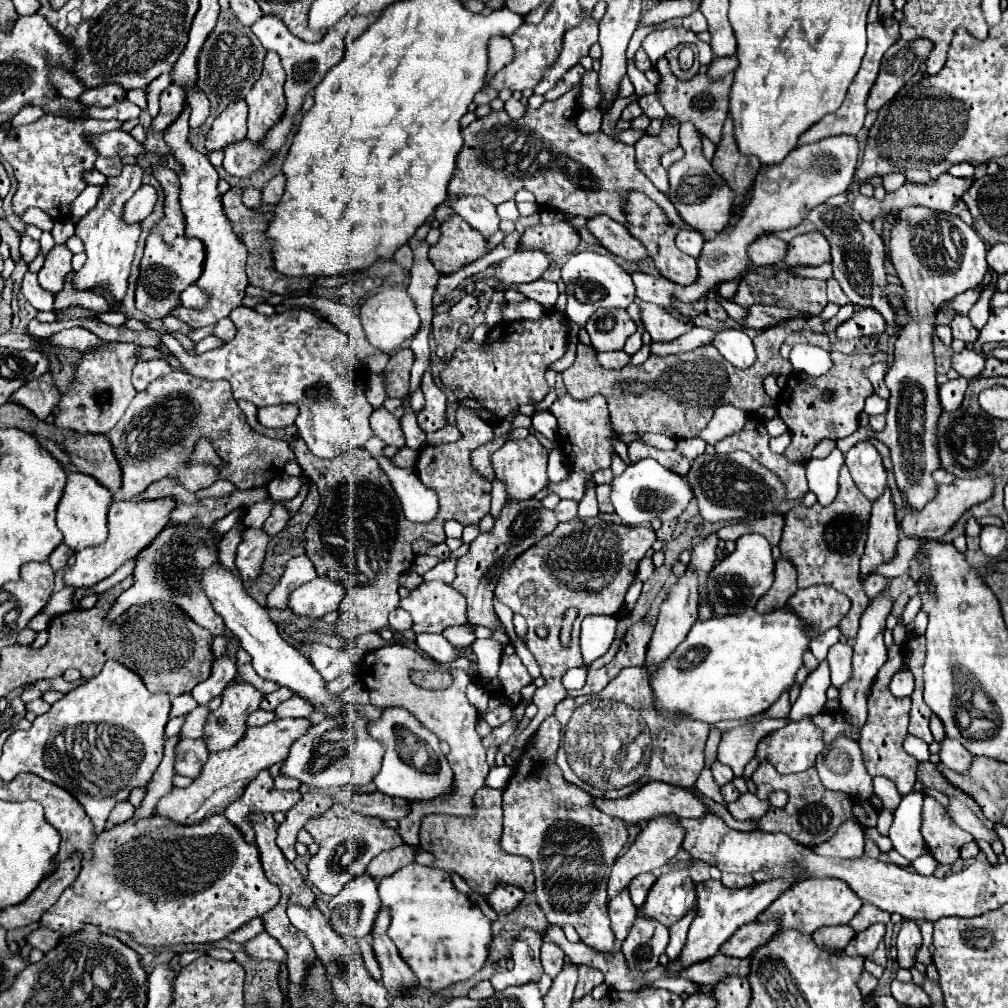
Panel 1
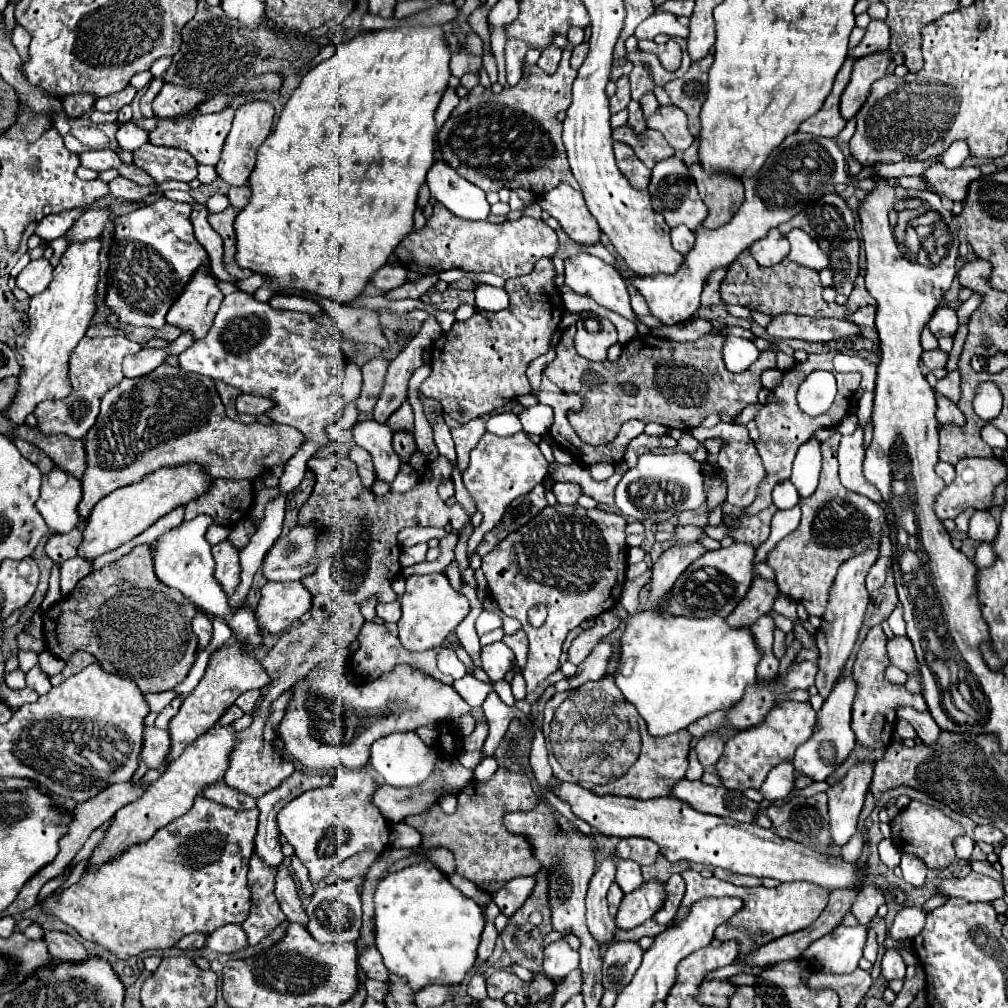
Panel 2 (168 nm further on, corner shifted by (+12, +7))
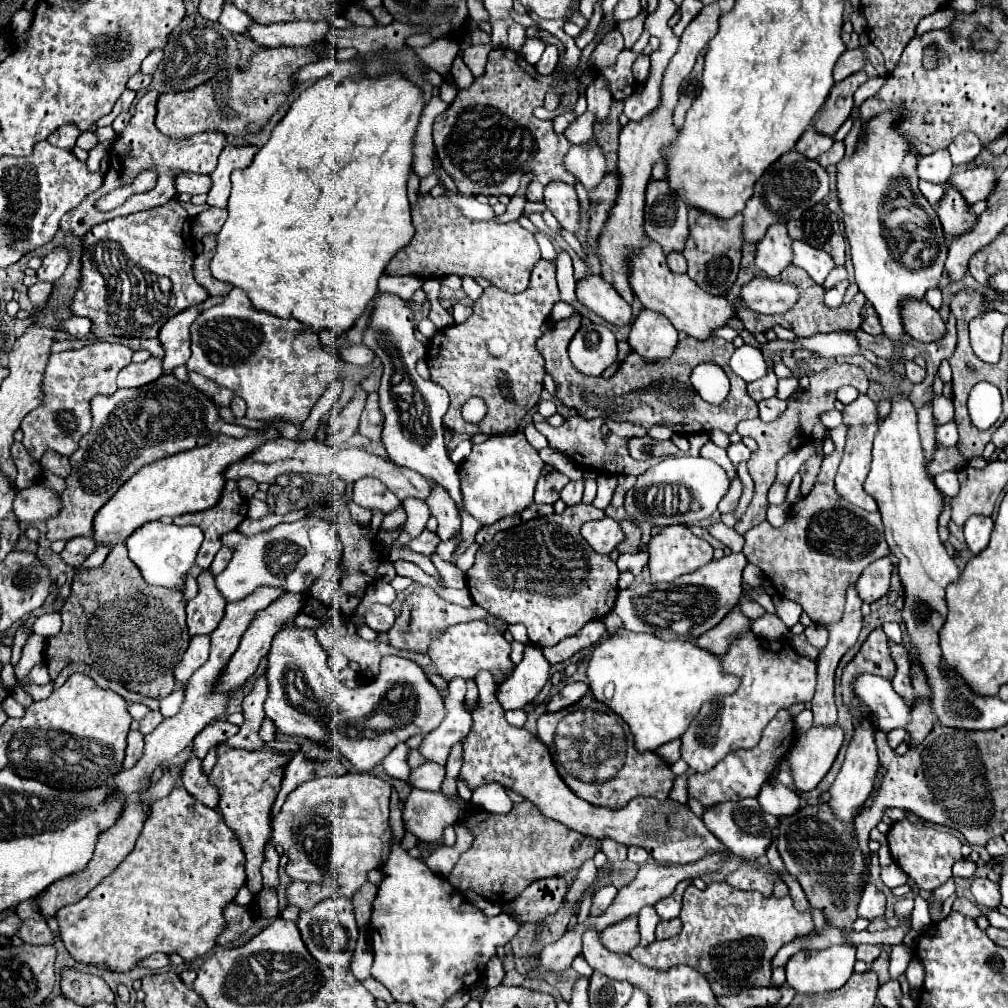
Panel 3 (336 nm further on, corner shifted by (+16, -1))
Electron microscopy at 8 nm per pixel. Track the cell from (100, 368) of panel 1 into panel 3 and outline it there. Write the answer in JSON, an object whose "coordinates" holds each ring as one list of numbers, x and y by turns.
{"coordinates":[[92,343,76,351,64,351,50,355,46,371,44,371,44,399,42,403,30,411,20,429,24,431,24,447,26,451,40,461,46,451,56,451,60,455,70,457,78,441,88,433,92,417,90,417,90,401,94,395,112,395,116,387,116,375,120,369,130,365,132,351,120,343]]}

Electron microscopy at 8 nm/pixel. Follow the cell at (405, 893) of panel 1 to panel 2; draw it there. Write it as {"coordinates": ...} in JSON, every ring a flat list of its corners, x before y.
{"coordinates":[[432,863,410,865,380,879,374,907,376,949,382,953,386,969,404,977,414,991,428,985,460,983,476,963,484,929,480,907,452,887,448,877]]}

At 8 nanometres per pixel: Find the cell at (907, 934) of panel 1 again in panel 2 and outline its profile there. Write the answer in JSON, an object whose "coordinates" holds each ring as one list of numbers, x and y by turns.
{"coordinates":[[898,947,886,949,882,957,882,975,890,981,890,979,904,979,904,973,906,973,906,965,902,961,900,949]]}

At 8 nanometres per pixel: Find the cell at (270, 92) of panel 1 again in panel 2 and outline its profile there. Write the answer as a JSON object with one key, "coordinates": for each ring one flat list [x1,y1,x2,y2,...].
{"coordinates":[[262,99,246,101,244,105,240,105,236,109,232,131,226,137,226,145,224,145,222,157,216,163,216,171,218,171,218,175,224,181,228,181,230,185,244,185,244,183,248,183,248,177,252,175,254,165,256,165,256,153,258,153,260,145,264,143,264,139,270,135,274,113,276,113,274,105,270,101,262,101]]}

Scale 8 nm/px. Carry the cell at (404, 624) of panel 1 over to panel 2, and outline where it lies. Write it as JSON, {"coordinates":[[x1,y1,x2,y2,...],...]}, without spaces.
{"coordinates":[[394,601,394,603,378,603,376,613,378,613,380,619,396,623,400,619,400,603,398,601]]}

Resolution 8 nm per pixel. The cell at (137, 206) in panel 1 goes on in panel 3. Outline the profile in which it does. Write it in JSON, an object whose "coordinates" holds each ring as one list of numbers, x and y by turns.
{"coordinates":[[58,247,44,257,40,269,36,271,36,277,38,281,54,281,64,273,66,265,68,265,68,253,64,247]]}

